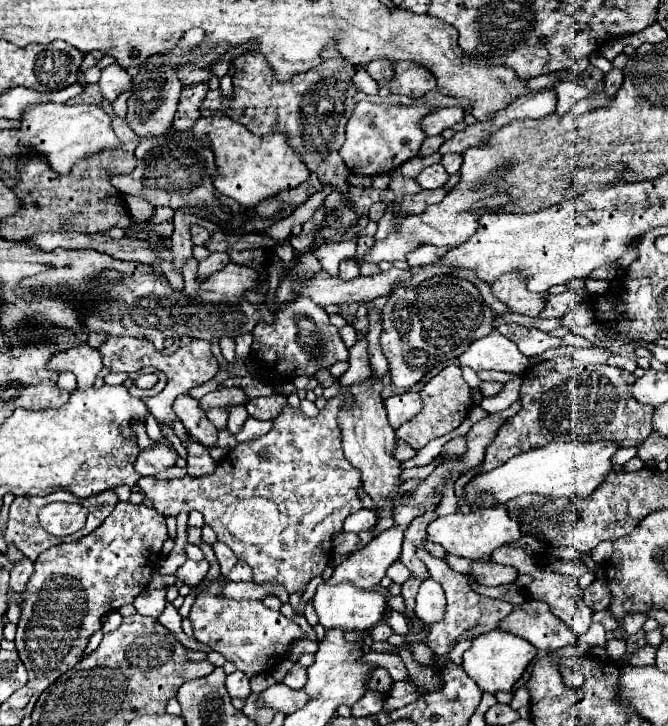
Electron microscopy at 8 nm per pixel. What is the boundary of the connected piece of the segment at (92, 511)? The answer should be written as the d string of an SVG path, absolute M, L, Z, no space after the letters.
M103 491L99 495L81 499L81 503L89 509L89 517L87 517L87 533L89 533L95 527L99 527L101 521L113 511L113 507L117 503L117 495L111 491Z

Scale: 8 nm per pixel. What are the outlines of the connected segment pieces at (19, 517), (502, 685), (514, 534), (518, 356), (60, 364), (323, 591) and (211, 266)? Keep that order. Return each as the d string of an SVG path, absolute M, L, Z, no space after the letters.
M57 491L46 497L15 497L9 507L9 523L5 531L5 543L15 545L25 557L31 561L37 559L45 549L63 543L63 539L55 539L55 535L47 535L39 525L39 511L51 502L79 503L80 499L69 491Z
M499 629L491 631L491 633L483 633L479 635L471 649L467 649L463 653L463 669L467 671L467 675L479 685L481 691L485 693L497 693L497 691L511 691L513 685L517 683L517 679L523 675L525 667L531 663L531 659L537 655L537 649L511 633L503 633Z
M493 507L493 509L477 509L467 515L453 513L447 517L437 517L427 527L427 539L433 543L439 543L447 553L467 557L467 559L485 559L489 557L497 547L513 543L521 537L521 525L517 519L509 517L505 507Z
M499 331L475 341L463 355L459 355L459 361L473 371L493 369L503 373L525 373L529 365L529 359L517 349L517 345Z
M81 345L81 347L73 347L57 353L49 361L47 368L58 374L71 371L77 377L78 387L89 389L93 387L99 371L103 369L103 363L101 363L101 353L97 349Z
M343 581L337 585L323 583L317 587L317 593L313 597L313 607L319 615L319 623L325 629L371 629L375 623L381 621L385 609L387 609L387 597L385 593L377 589L361 589L351 581Z
M211 253L205 261L199 263L199 267L197 267L197 277L195 277L195 279L197 279L197 281L207 279L207 275L213 275L215 271L223 269L229 261L231 261L231 259L229 259L227 253Z

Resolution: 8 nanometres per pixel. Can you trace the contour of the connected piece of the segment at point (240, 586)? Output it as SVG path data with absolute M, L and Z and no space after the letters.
M227 581L223 587L223 597L225 599L262 600L264 597L273 595L281 599L281 603L287 603L289 595L284 587L275 587L272 585L255 585L255 583L235 583Z

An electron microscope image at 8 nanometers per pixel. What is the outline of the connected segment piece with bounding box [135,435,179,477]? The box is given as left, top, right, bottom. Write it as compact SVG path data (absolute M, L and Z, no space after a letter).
M163 435L161 443L153 443L153 447L139 453L135 459L135 471L139 475L155 475L167 467L173 467L177 461L177 451L173 449L173 443Z

